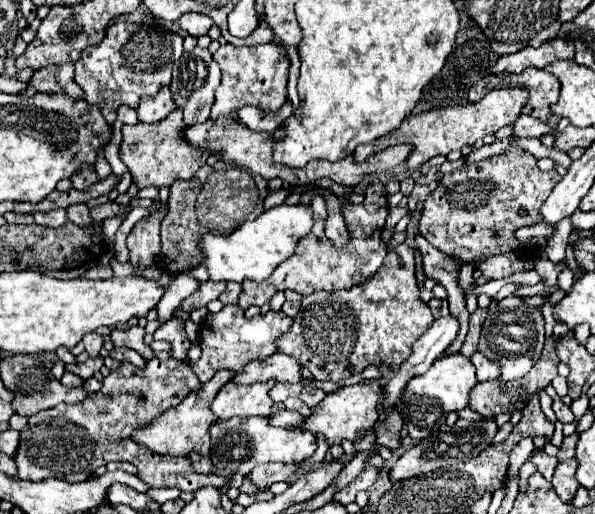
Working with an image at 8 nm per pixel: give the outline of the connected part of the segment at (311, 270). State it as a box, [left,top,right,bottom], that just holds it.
[238,181,388,309]

